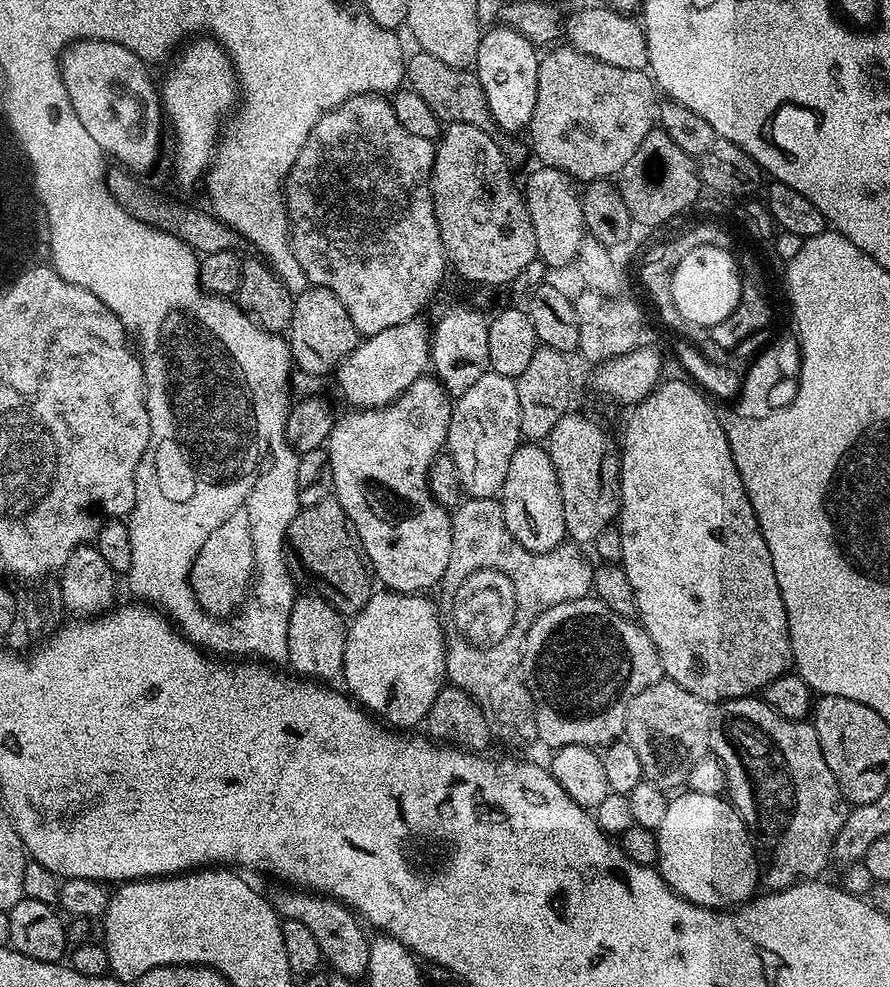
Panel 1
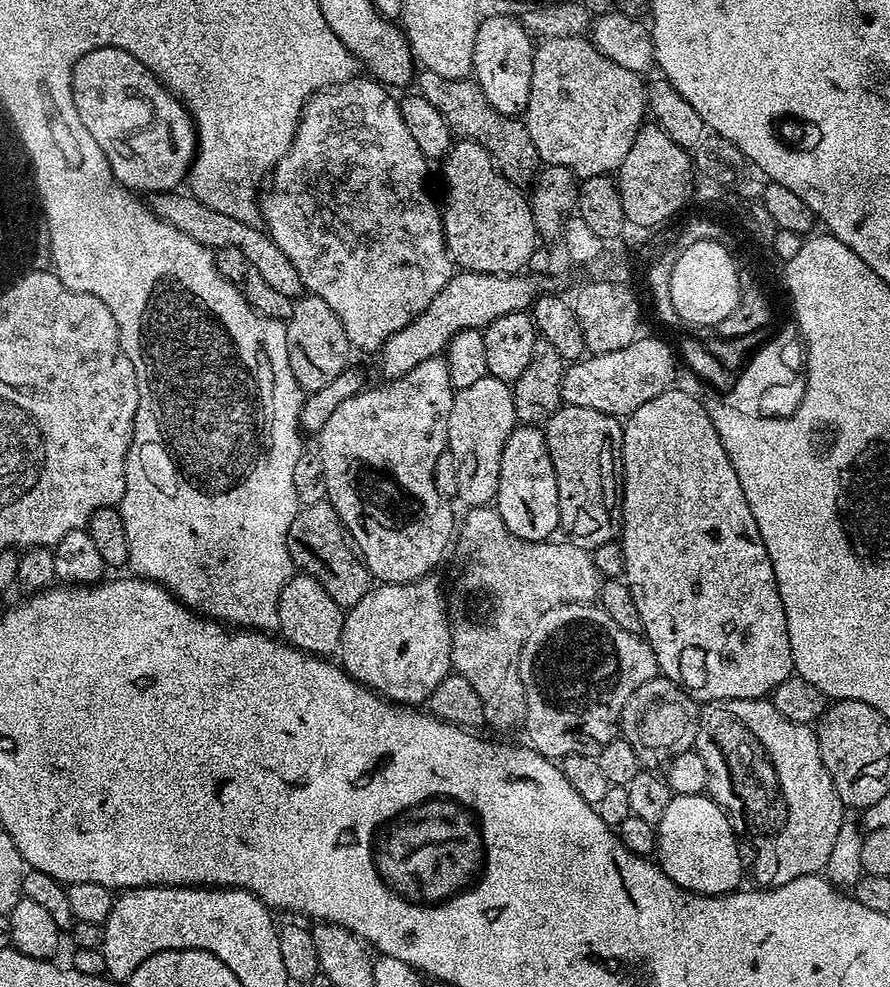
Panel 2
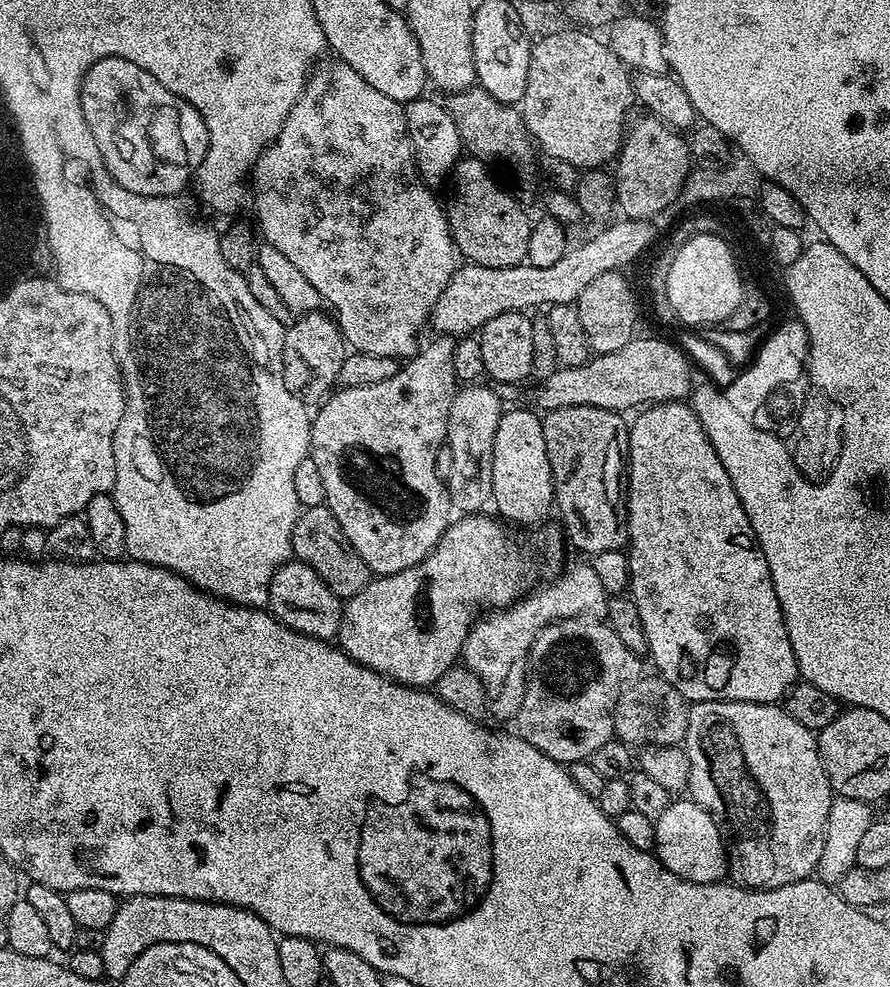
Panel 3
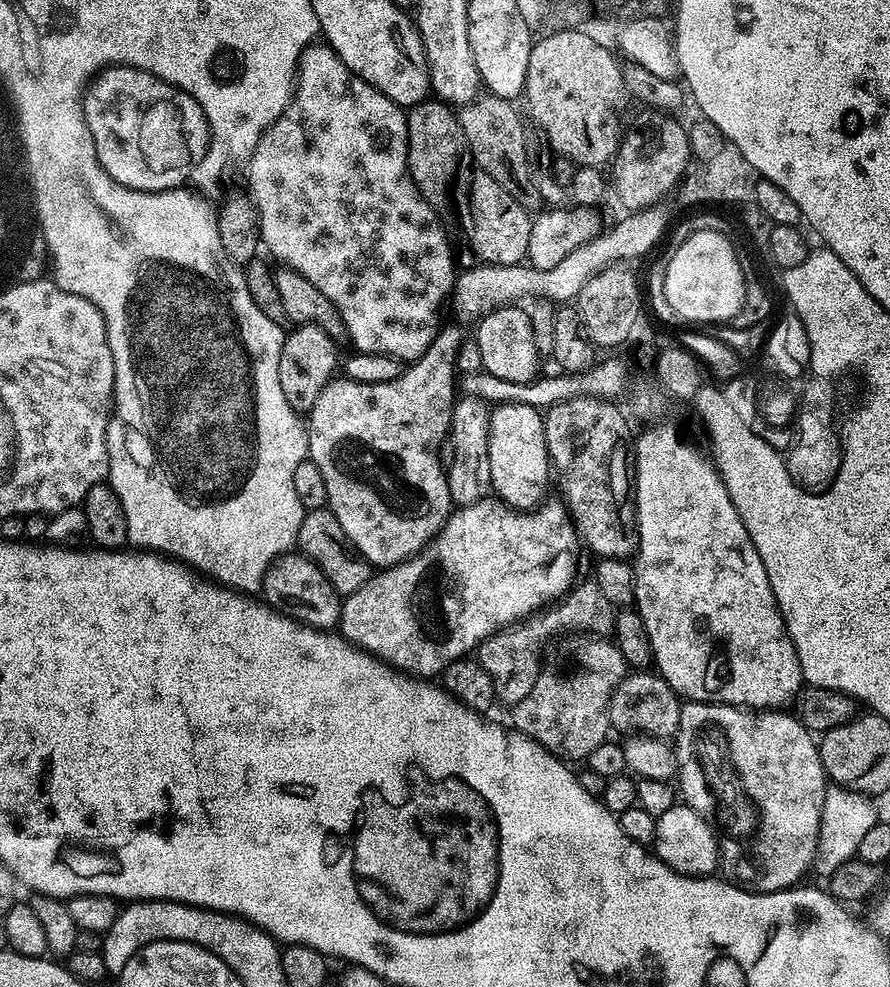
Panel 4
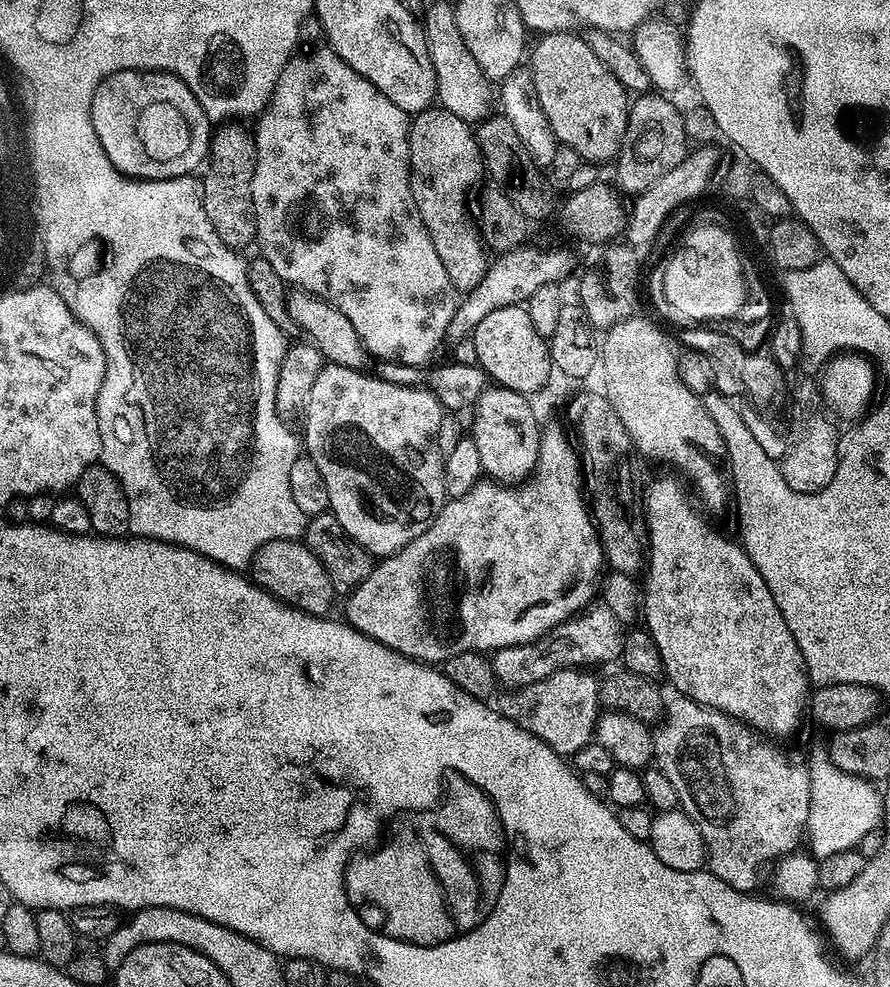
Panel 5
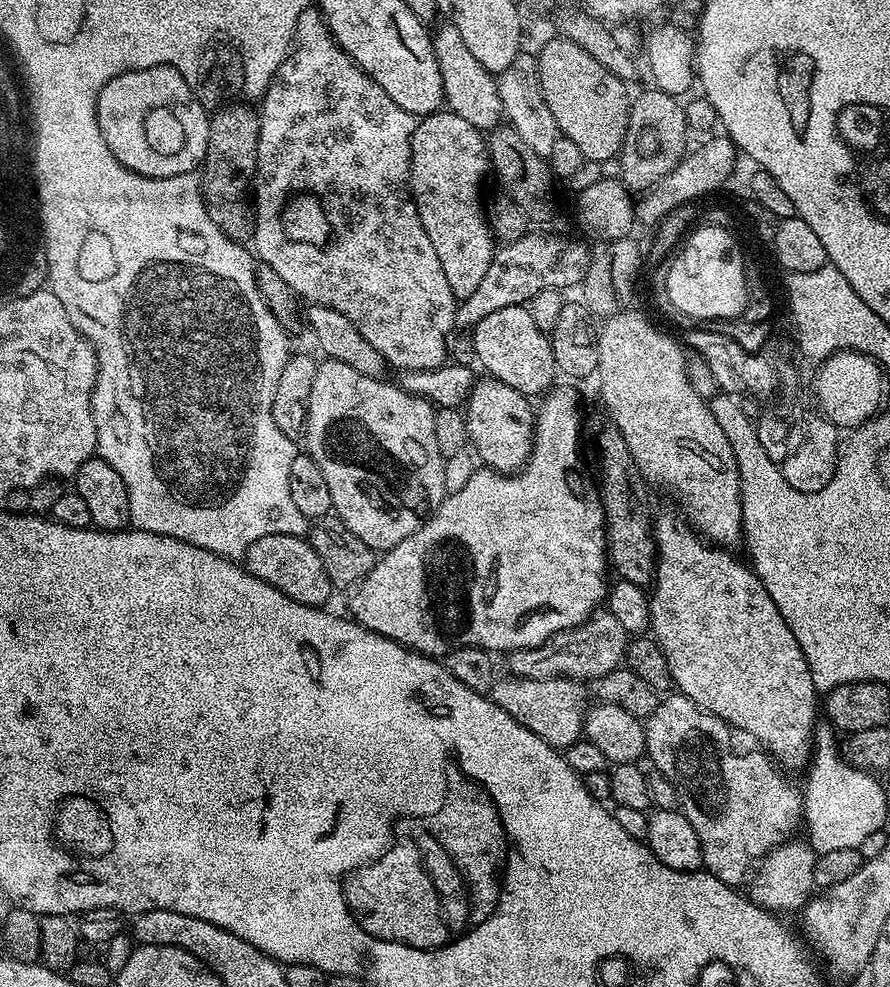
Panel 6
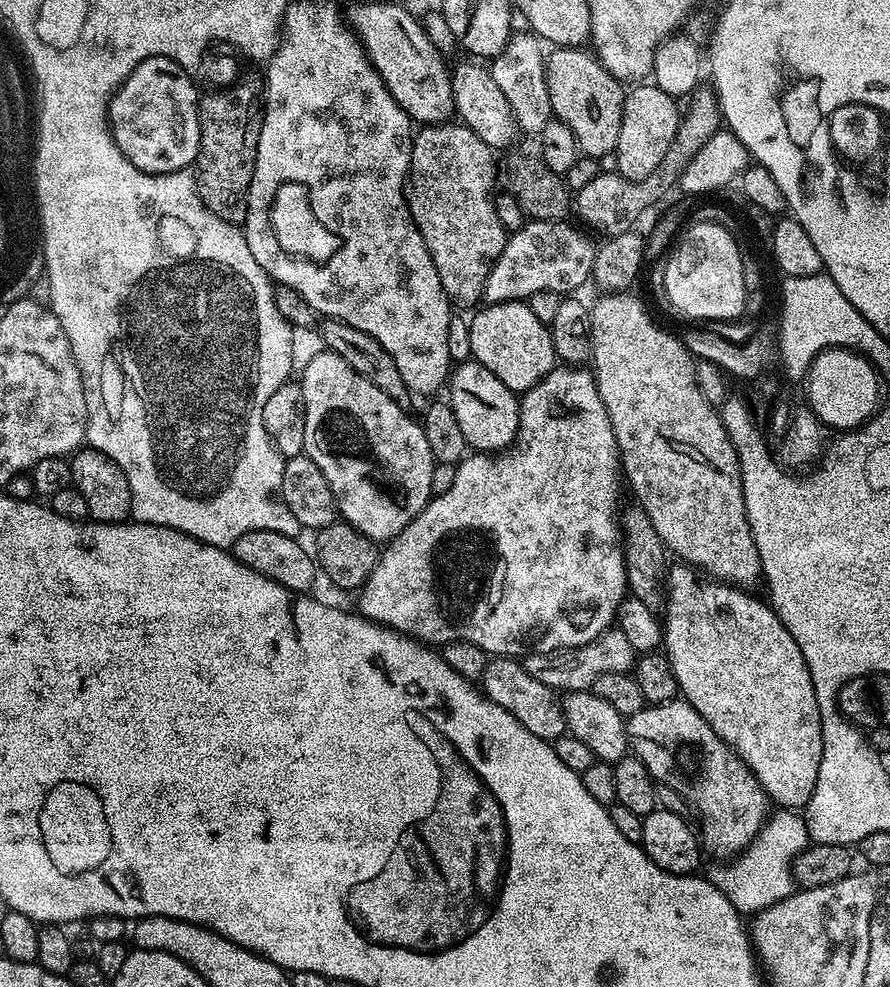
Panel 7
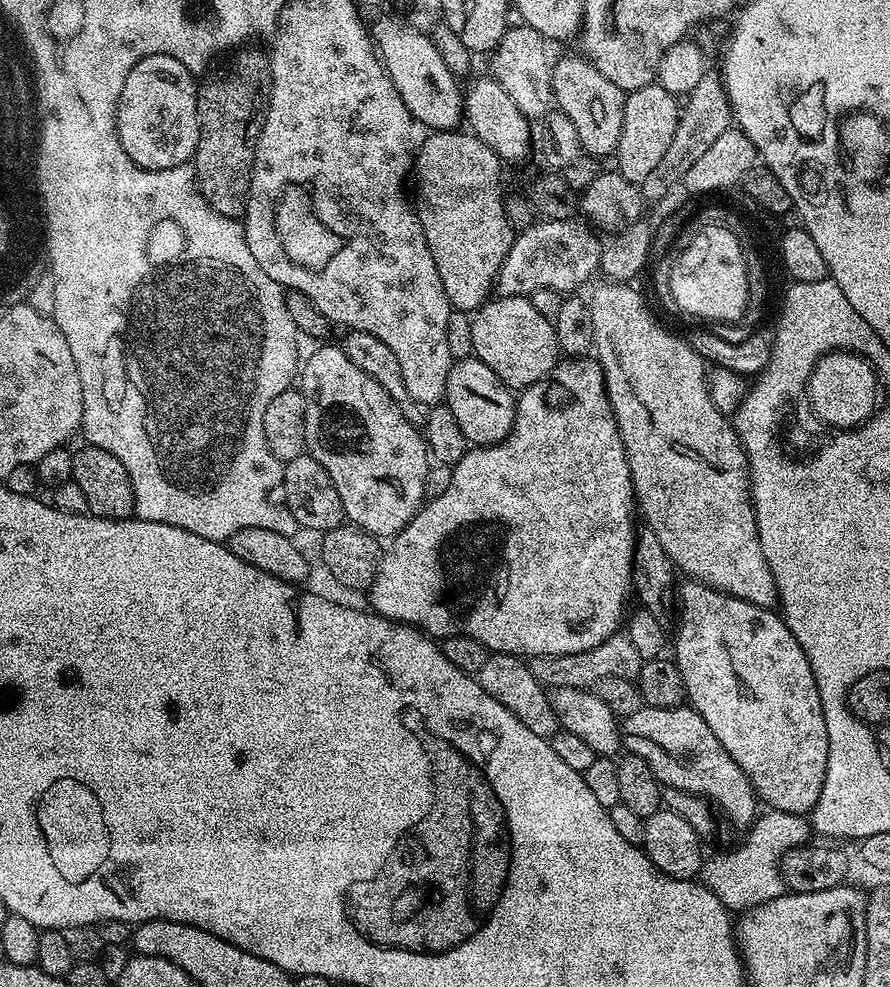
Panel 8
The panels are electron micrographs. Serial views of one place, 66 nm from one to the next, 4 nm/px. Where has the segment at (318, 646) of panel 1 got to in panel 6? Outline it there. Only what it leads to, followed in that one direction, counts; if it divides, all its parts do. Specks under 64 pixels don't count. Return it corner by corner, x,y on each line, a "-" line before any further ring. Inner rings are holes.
266,534
266,538
258,538
258,542
254,542
250,546
250,550
242,557
242,564
250,574
254,574
254,578
265,580
267,584
274,586
282,594
294,598
294,602
302,602
311,608
327,605
327,600
334,595
332,583
330,578
326,578
326,570
322,570
322,562
319,560
318,554
314,554
314,550
308,545
304,536

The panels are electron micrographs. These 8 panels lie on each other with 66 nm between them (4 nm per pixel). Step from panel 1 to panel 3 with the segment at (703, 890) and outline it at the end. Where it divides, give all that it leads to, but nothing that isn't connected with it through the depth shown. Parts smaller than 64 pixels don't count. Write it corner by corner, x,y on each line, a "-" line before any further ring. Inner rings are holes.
680,798
671,804
666,814
656,822
656,846
654,854
678,878
695,884
714,884
725,879
728,872
726,841
715,818
691,798

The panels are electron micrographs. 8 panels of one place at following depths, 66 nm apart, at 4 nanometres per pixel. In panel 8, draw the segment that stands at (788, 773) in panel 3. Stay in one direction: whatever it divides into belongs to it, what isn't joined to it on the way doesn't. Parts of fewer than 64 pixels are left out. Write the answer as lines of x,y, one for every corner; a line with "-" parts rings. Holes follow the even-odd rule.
642,706
634,714
623,717
620,724
620,734
623,747
631,755
646,761
652,767
661,785
705,797
715,805
719,815
723,819
725,816
734,827
744,828
743,830
751,829
758,815
756,789
748,781
748,775
738,766
738,762
734,762
734,758
730,758
730,754
726,754
722,742
718,742
718,738
714,738
714,730
710,730
710,726
706,726
706,722
691,706
678,708

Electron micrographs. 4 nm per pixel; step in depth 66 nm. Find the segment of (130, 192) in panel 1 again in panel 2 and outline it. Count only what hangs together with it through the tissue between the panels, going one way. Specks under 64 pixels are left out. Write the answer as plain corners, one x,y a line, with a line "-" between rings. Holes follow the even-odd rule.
178,190
153,192
147,197
146,203
156,216
184,234
189,234
190,238
193,238
200,245
206,245
207,248
213,250
226,246
238,246
246,255
249,267
252,267
253,271
258,273
280,294
296,298
303,293
304,287
298,270
294,269
294,264
290,262
290,258
282,253
282,248
272,240
265,229
257,225
238,222
237,219
230,218
227,211
204,204
189,193
182,193

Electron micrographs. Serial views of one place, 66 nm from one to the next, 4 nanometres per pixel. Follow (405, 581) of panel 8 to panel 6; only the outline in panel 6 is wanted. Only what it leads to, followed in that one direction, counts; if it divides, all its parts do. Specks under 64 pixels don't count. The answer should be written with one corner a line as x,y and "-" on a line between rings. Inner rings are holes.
556,386
540,402
540,408
538,404
538,411
534,416
532,453
529,454
523,468
518,472
505,474
495,472
493,468
487,466
480,466
474,474
470,474
470,482
466,482
462,490
447,493
444,501
434,510
432,517
418,530
414,530
410,538
402,538
398,546
387,549
377,559
367,578
356,585
351,593
351,596
353,595
351,619
372,632
404,645
405,648
411,648
414,652
433,658
444,658
449,652
460,647
474,646
487,649
492,654
497,652
507,654
523,648
536,648
539,644
547,642
554,634
586,623
588,617
605,603
610,587
610,579
608,580
610,561
606,551
604,506
593,477
591,480
590,477
584,476
584,464
580,461
580,396
572,388

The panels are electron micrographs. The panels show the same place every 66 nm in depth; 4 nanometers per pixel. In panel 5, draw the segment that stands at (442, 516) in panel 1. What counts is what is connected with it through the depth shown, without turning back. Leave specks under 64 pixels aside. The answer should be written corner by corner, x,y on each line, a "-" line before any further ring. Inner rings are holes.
521,246
514,249
513,252
497,255
489,263
482,282
478,282
478,286
474,286
474,290
466,293
463,299
457,303
454,318
450,318
448,327
447,339
449,341
469,339
473,330
478,326
478,322
482,322
482,318
486,318
486,314
490,314
494,310
502,310
511,304
523,305
530,294
534,294
534,290
538,290
538,286
557,283
561,279
559,276
566,275
576,264
575,258
568,252
556,250
548,253
542,252
538,248
528,247
-
325,363
324,369
320,371
317,381
314,382
313,389
310,390
308,410
302,417
302,425
304,424
302,444
306,449
307,456
314,462
314,466
318,466
322,479
326,481
326,494
330,494
328,507
334,514
334,518
338,518
338,522
342,522
342,530
346,530
346,534
350,534
350,538
354,538
354,542
358,542
358,546
371,552
373,557
383,558
392,556
410,542
414,542
414,538
418,538
418,534
425,532
434,522
434,518
438,518
438,514
444,509
445,503
449,499
444,481
445,456
440,452
438,446
439,427
446,415
446,409
441,406
435,391
428,389
427,392
424,386
386,382
377,378
375,374
368,373
367,376
366,373
367,371
364,370
356,371
348,369
346,366

